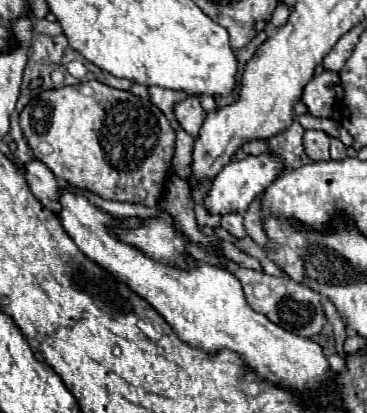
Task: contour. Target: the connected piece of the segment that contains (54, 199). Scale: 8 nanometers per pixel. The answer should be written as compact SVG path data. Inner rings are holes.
M31 160L29 164L25 164L27 168L27 184L31 188L31 192L35 194L35 198L51 212L59 214L61 212L61 204L59 204L59 192L57 192L57 180L53 176L53 172L39 160Z

